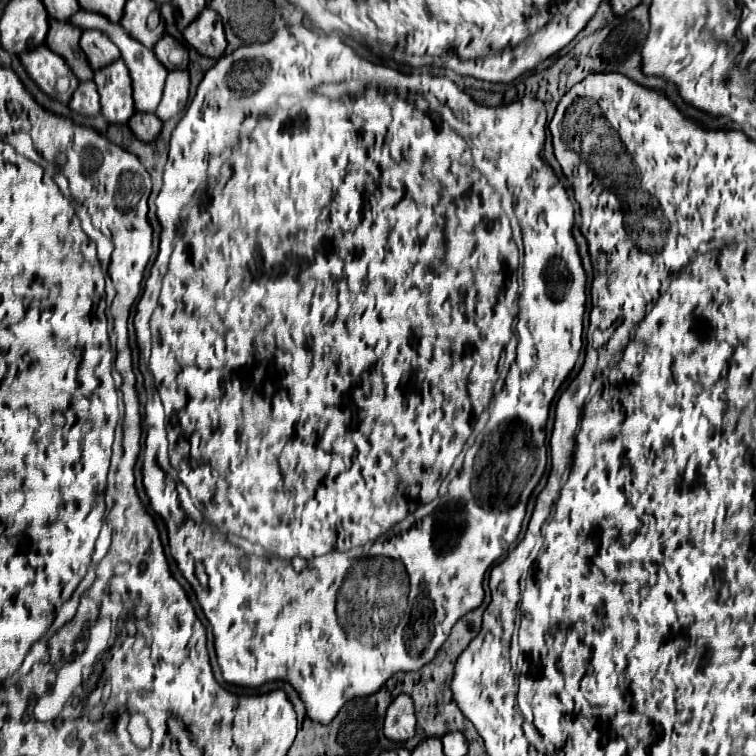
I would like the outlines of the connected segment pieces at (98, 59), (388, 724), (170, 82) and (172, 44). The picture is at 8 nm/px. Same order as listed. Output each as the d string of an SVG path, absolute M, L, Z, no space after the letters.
M84 29L80 37L80 47L86 53L92 69L100 69L104 65L110 65L120 57L118 47L110 41L110 37L98 29Z
M398 695L384 717L384 735L390 741L406 741L414 737L416 717L414 717L414 705L410 695Z
M188 71L168 73L164 95L162 95L162 101L160 101L158 109L156 109L156 115L162 121L168 121L168 119L176 117L188 103L188 91L190 91L190 75L188 75Z
M164 33L164 37L154 47L156 57L172 71L172 69L186 69L188 67L188 49L182 41L174 39L172 35Z

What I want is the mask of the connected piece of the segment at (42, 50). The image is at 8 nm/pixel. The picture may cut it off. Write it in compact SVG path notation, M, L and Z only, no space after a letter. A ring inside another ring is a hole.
M40 45L40 47L32 49L32 51L22 53L20 61L24 63L28 75L36 81L36 85L44 93L48 93L52 97L56 93L56 81L58 81L58 77L68 77L70 79L68 91L58 93L56 99L60 99L62 103L70 101L74 89L78 87L78 77L72 73L72 69L66 65L66 61L58 53L54 53L48 45Z

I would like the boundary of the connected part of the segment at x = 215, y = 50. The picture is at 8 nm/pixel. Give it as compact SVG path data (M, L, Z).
M206 7L184 31L186 43L196 47L200 55L208 57L222 57L226 49L226 35L224 35L224 25L220 15Z

